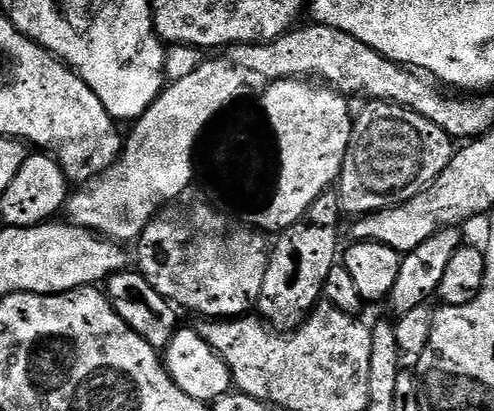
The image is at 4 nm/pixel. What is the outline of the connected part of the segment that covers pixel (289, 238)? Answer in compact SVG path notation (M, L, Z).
M333 189L325 190L287 230L277 235L278 243L273 243L269 251L270 259L264 272L264 284L256 307L263 322L275 331L289 332L298 329L311 314L315 306L323 301L328 272L339 261L338 225L344 219L342 199Z

